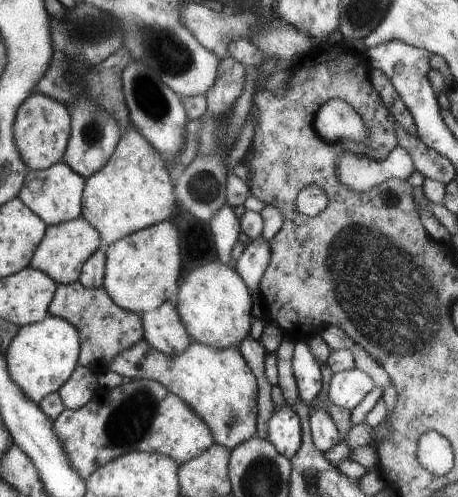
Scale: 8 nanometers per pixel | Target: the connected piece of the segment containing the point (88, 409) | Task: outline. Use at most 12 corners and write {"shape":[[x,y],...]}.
{"shape":[[149,379],[99,387],[53,423],[83,479],[125,453],[181,465],[213,445]]}

